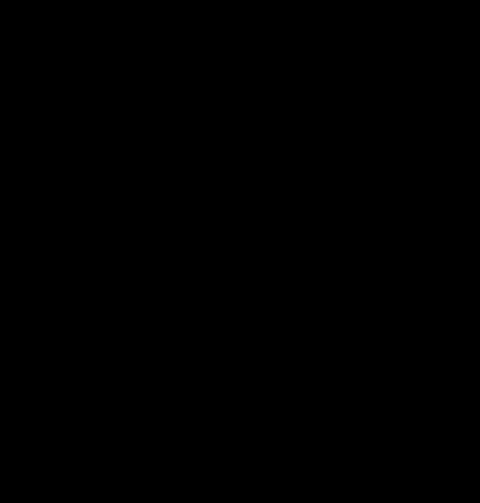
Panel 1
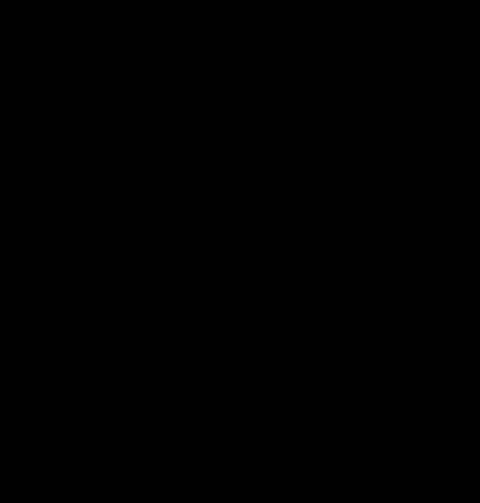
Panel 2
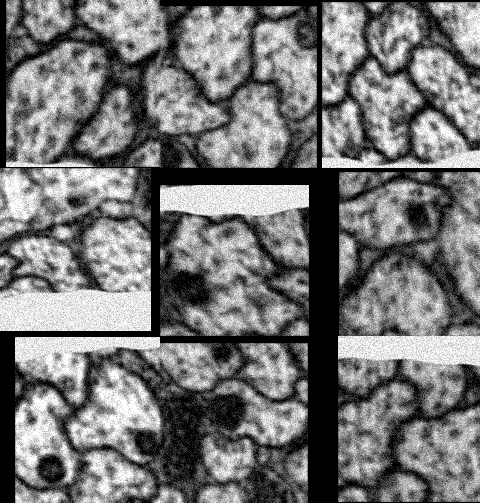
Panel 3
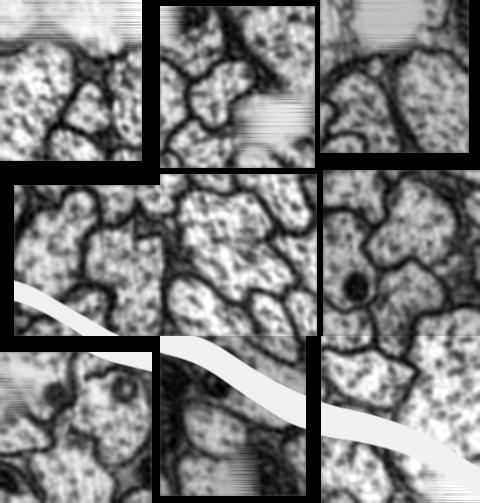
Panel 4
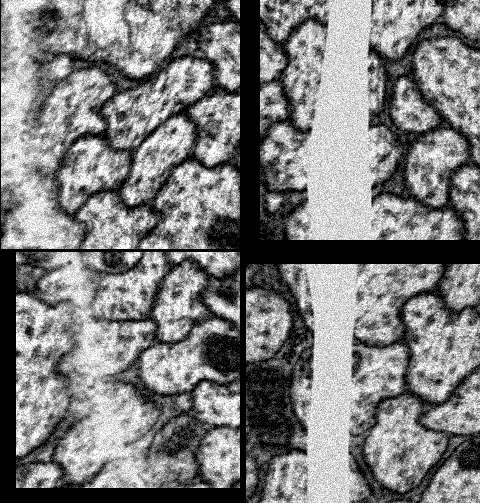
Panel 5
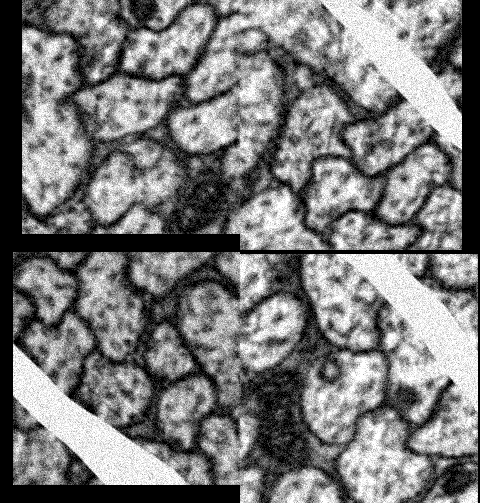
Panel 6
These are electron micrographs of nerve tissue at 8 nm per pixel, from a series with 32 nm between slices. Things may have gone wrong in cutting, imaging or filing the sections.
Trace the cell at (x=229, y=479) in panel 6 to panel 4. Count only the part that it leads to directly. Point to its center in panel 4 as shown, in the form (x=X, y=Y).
(x=48, y=250)

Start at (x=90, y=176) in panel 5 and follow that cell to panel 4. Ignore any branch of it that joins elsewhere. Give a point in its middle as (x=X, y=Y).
(x=355, y=181)

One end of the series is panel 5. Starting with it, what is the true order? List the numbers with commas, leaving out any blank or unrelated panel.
5, 3, 6, 4

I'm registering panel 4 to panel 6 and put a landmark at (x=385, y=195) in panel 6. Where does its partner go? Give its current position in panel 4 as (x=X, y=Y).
(x=306, y=199)

